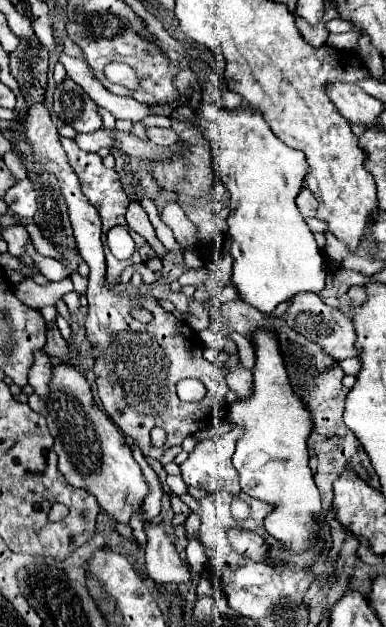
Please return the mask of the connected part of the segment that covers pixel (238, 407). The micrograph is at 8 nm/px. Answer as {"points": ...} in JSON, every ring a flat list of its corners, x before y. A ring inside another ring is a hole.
{"points":[[256,330,254,334,256,344,256,366,254,366,254,392,246,400,236,400,230,406,230,424,242,426,246,432,236,444,236,452,232,456,232,464,240,474,240,486,242,492,250,494,256,500,274,504,274,512,270,512,264,520,264,526,272,538,278,538,292,546,292,550,302,552,310,548,316,538,320,538,320,524,314,520,314,516,320,512,320,494,312,478,312,470,308,466,308,448,306,438,312,432,312,420,310,412,304,408,300,398,292,392,288,384,288,372,282,360,282,354,278,350,278,340,268,330]]}

